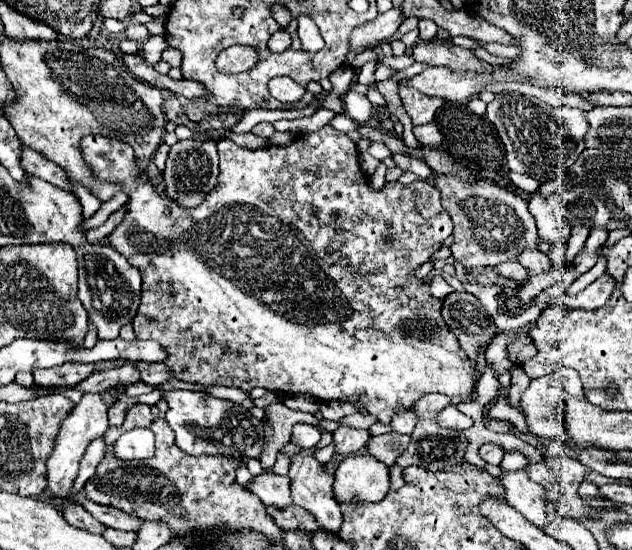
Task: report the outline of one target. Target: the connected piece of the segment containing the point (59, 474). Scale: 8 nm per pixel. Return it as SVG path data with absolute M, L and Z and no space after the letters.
M84 393L84 397L74 405L74 409L62 421L60 431L54 441L54 451L46 459L46 469L48 469L48 487L46 489L50 489L56 497L68 495L68 489L72 487L72 481L78 475L78 463L80 463L84 451L88 449L88 445L94 439L104 435L104 431L108 429L108 415L106 413L116 401L118 399L114 399L112 403L106 403L100 393Z

